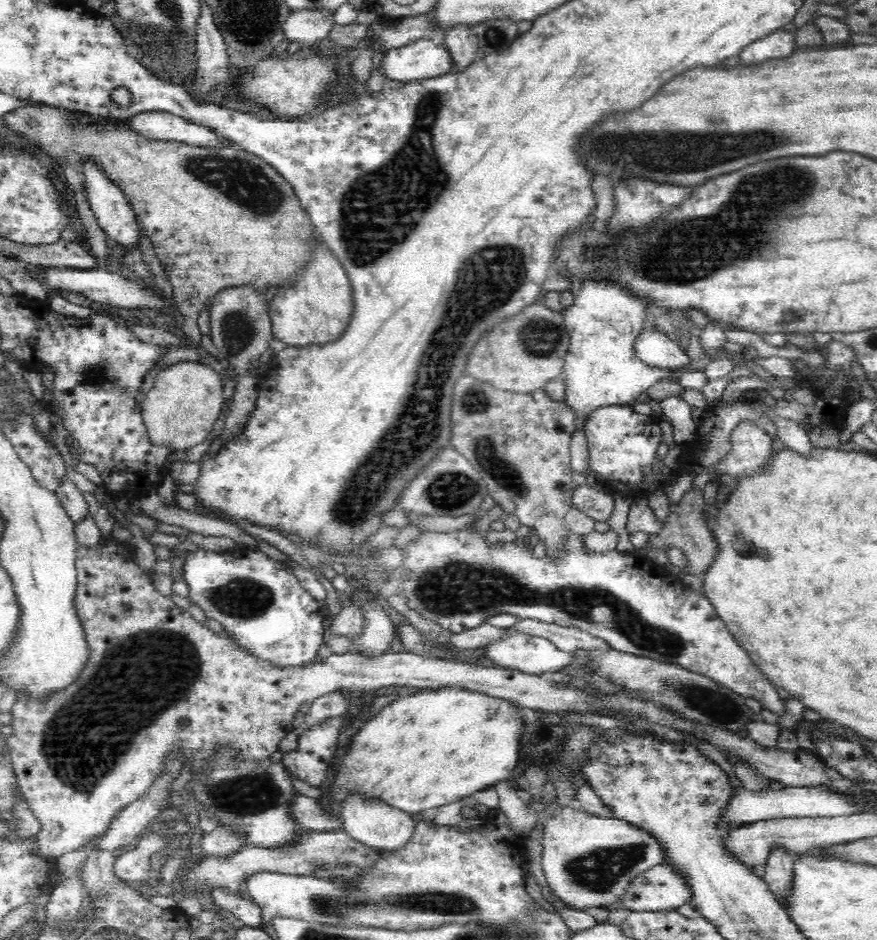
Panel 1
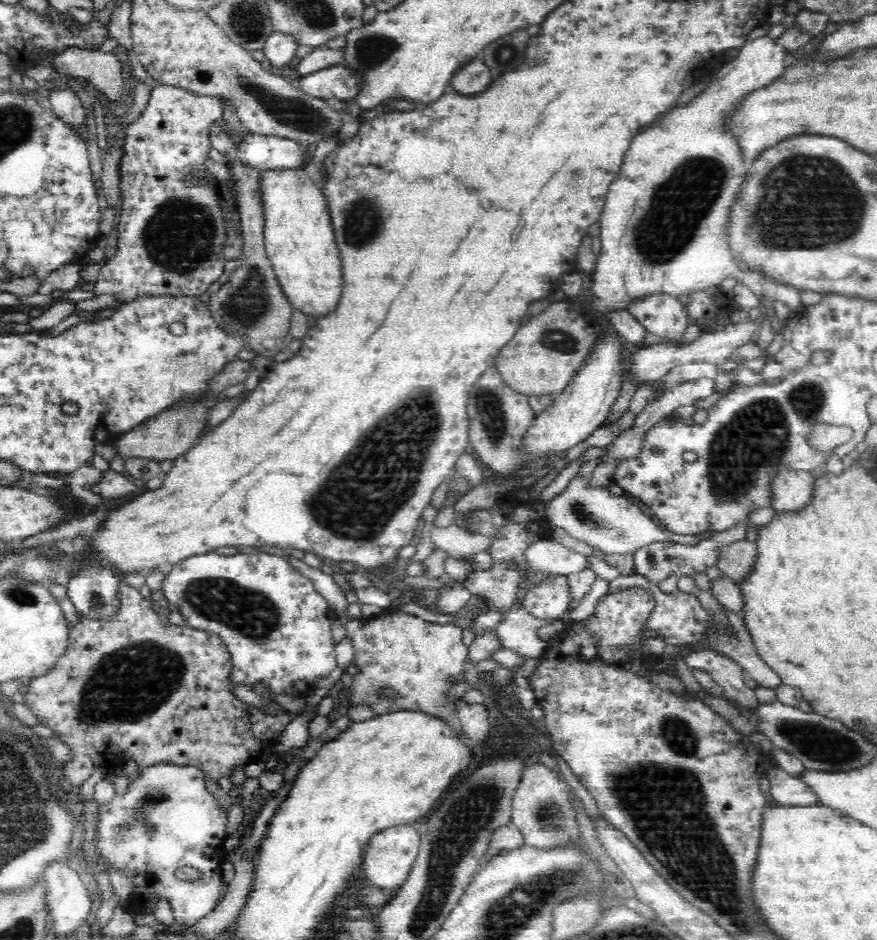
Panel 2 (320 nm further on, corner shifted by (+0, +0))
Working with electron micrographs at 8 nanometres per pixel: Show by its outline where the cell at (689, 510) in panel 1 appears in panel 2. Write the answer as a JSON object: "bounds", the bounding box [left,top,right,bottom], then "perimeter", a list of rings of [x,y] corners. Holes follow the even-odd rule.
{"bounds":[716,540,758,585],"perimeter":[[[740,540],[721,550],[716,567],[736,585],[742,585],[753,572],[758,554],[755,541]]]}

